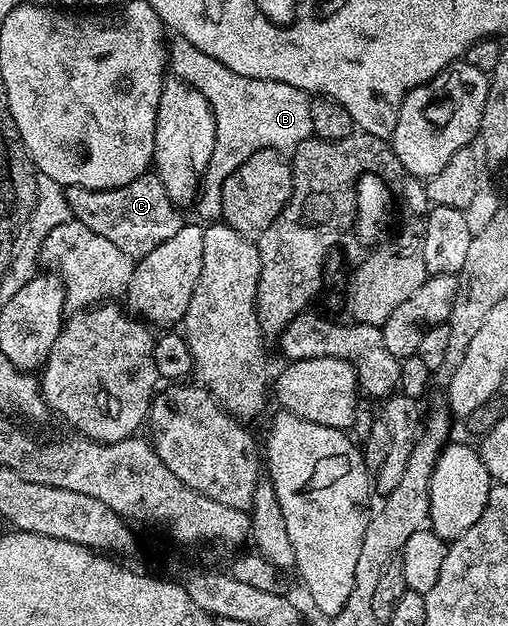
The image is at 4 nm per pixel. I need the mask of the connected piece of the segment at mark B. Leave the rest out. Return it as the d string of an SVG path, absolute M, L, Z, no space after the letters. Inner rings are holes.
M174 38L168 44L168 68L173 75L179 76L185 84L191 84L210 103L213 110L215 124L220 124L220 140L232 128L232 116L236 112L236 120L252 120L246 116L258 116L258 138L250 148L240 150L224 150L224 142L214 142L212 158L202 176L202 187L196 201L198 208L197 219L202 222L218 222L222 220L222 187L232 174L232 170L239 168L252 154L263 145L273 145L283 154L293 153L300 142L311 139L312 136L312 110L311 97L296 86L288 86L284 82L275 80L261 80L260 78L244 78L244 74L236 74L236 70L228 70L224 62L216 62L216 58L208 58L204 50L196 50L192 42L181 38Z

